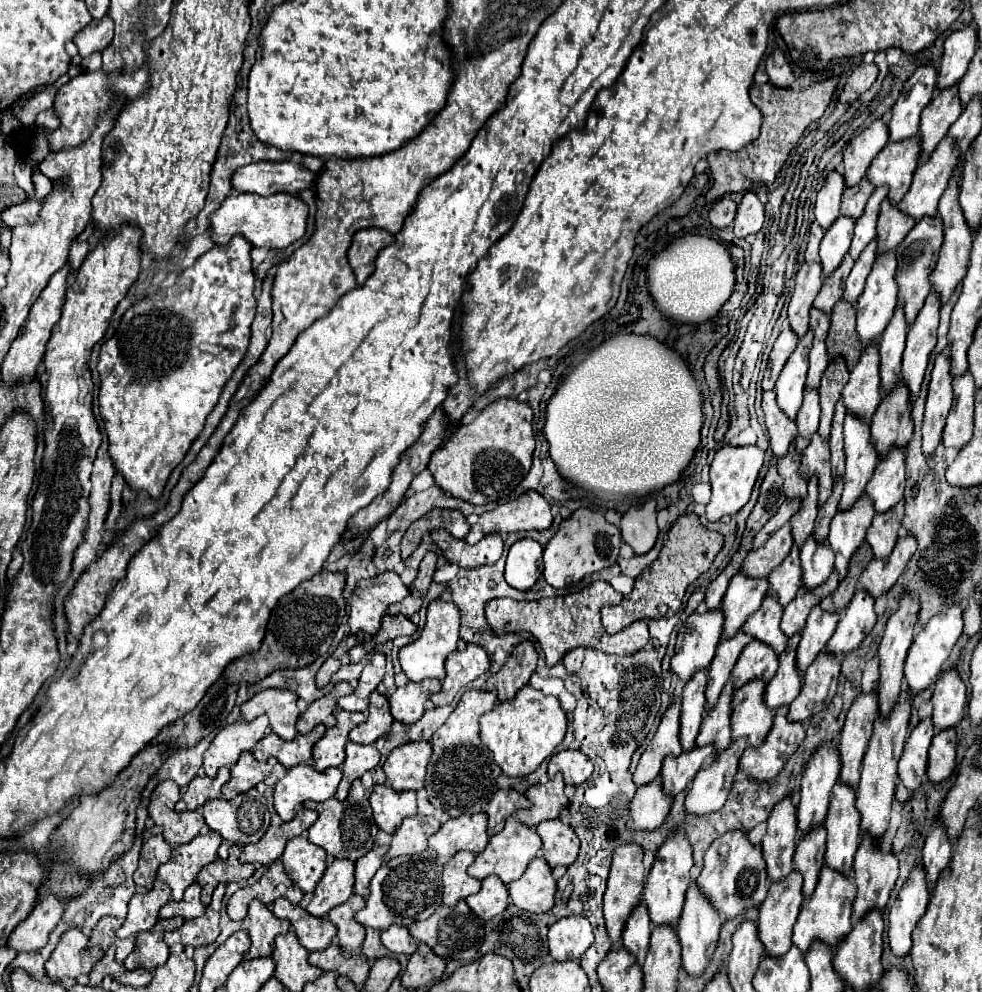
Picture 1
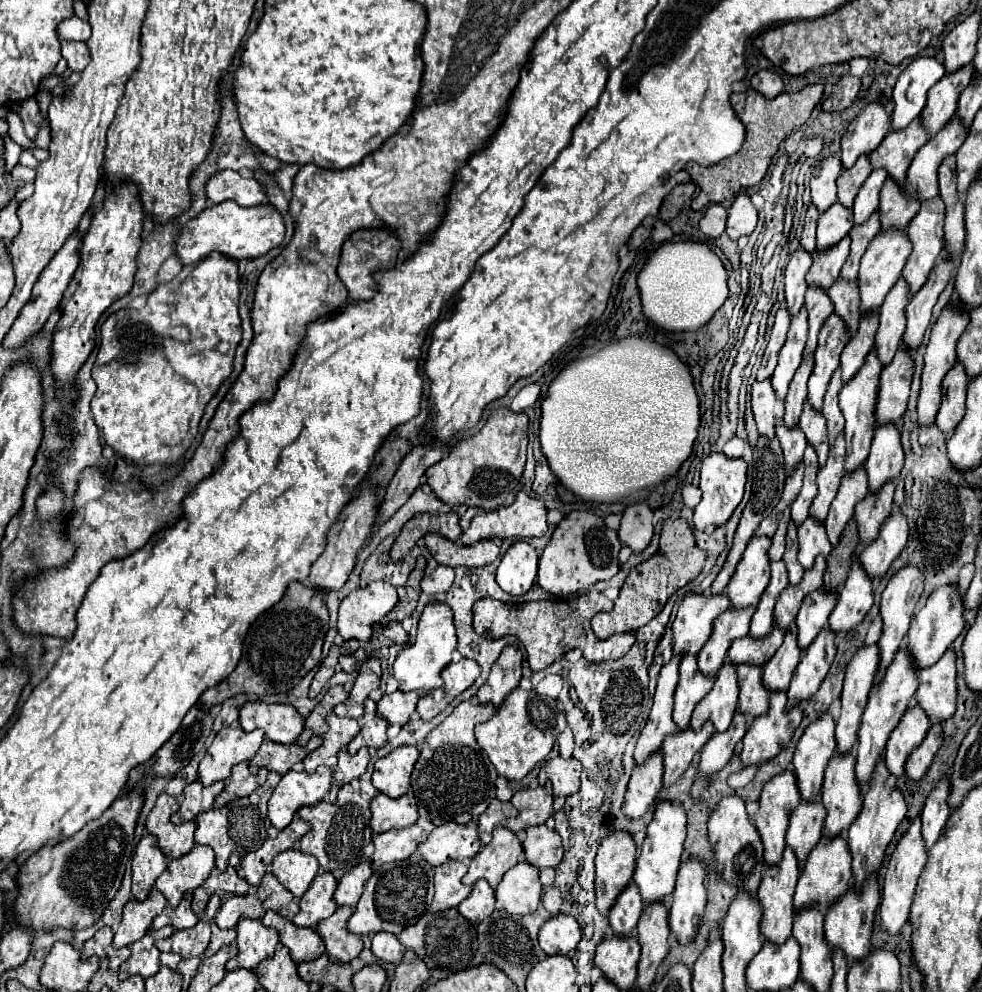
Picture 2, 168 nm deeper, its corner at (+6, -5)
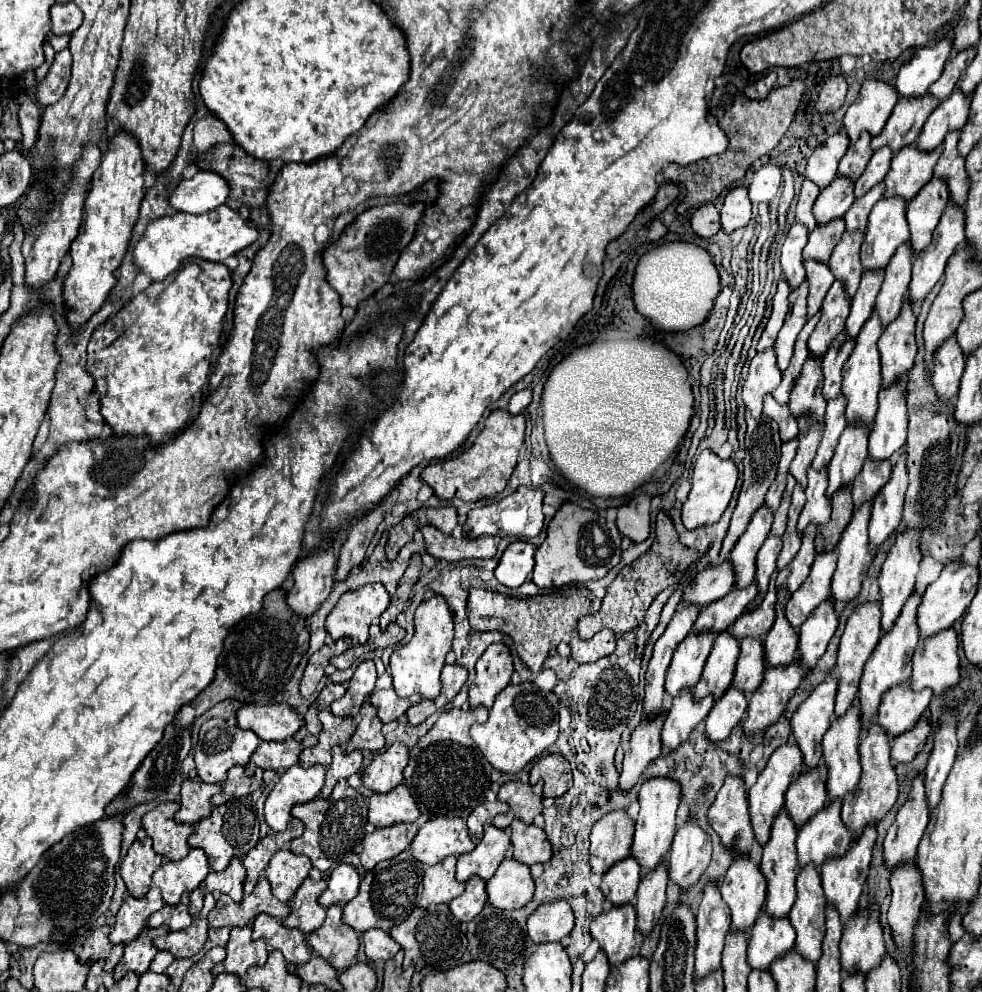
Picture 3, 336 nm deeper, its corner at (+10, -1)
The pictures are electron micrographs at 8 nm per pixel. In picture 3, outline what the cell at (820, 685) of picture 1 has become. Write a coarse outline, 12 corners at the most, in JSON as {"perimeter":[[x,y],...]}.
{"perimeter":[[823,601],[799,629],[799,665],[811,671],[839,621]]}

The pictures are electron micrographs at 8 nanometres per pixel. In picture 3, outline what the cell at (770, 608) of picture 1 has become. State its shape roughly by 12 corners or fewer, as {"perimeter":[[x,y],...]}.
{"perimeter":[[767,537],[757,555],[759,595],[749,611],[759,607],[771,575],[777,571],[781,539]]}

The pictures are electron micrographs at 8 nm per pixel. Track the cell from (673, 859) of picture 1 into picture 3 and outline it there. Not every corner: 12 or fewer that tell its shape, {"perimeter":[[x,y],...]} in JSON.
{"perimeter":[[661,777],[639,791],[631,857],[651,873],[677,831],[679,783]]}

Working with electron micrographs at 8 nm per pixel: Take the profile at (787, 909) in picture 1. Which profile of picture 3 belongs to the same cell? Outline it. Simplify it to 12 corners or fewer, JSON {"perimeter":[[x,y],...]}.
{"perimeter":[[785,811],[763,847],[765,915],[783,919],[795,899],[797,827]]}

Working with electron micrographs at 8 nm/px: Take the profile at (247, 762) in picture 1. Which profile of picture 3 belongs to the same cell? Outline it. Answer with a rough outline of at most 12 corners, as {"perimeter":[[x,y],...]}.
{"perimeter":[[245,767],[229,769],[223,793],[245,797],[259,789],[261,781],[245,775]]}

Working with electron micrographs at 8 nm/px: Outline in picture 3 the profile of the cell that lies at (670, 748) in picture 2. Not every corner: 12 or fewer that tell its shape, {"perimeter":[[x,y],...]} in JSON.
{"perimeter":[[689,691],[673,699],[661,731],[669,753],[709,715],[713,697]]}

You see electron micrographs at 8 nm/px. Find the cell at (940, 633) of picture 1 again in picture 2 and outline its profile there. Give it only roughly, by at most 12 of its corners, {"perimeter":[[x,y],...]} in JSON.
{"perimeter":[[939,587],[907,633],[917,669],[941,659],[965,627],[957,587]]}

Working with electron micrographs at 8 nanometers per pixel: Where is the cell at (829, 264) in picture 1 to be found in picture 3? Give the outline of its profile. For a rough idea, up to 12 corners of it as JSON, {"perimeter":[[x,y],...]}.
{"perimeter":[[835,177],[819,193],[819,225],[841,219],[853,201],[853,181]]}

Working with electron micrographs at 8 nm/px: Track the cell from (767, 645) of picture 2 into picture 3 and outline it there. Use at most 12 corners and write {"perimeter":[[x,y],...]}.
{"perimeter":[[775,579],[763,603],[729,629],[735,639],[761,639],[775,623]]}

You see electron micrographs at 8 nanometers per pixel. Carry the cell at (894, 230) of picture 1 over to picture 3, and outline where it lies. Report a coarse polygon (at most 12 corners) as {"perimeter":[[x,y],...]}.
{"perimeter":[[901,149],[891,159],[883,197],[911,201],[941,155]]}

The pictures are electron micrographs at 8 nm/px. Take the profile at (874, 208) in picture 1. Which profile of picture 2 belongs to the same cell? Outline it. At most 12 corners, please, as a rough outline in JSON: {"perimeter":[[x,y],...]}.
{"perimeter":[[873,169],[855,197],[855,223],[879,207],[885,169]]}

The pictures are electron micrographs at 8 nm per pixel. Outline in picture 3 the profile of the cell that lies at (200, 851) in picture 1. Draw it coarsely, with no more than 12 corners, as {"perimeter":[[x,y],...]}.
{"perimeter":[[191,849],[153,873],[167,905],[193,891],[209,873],[207,855]]}

